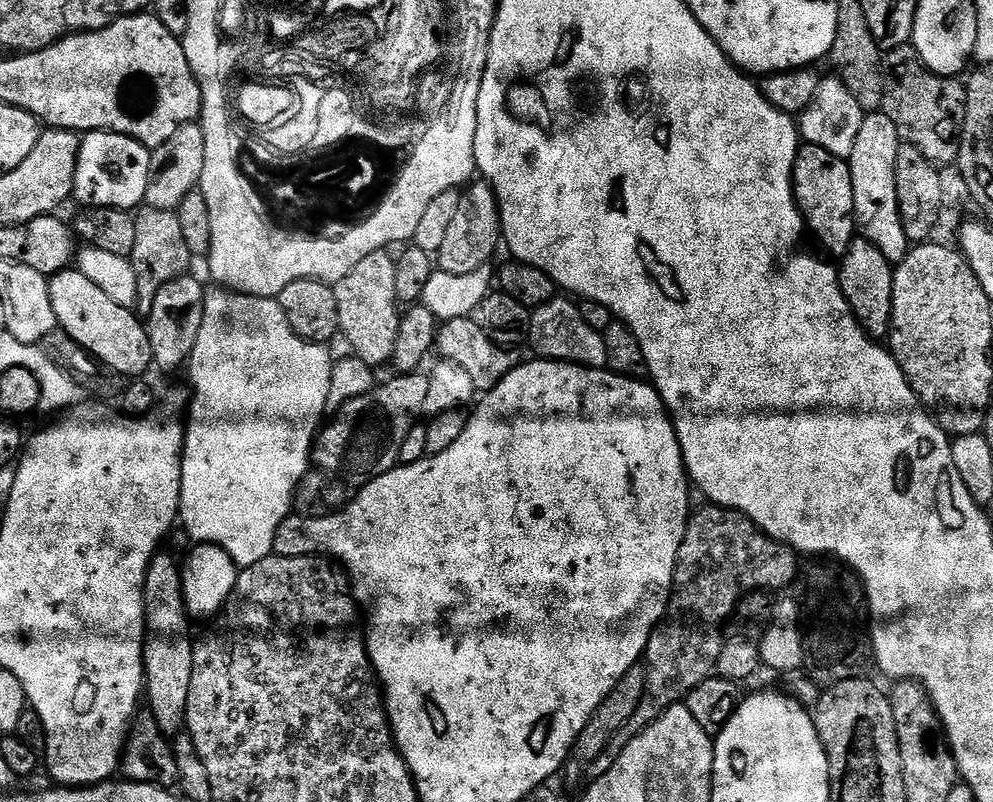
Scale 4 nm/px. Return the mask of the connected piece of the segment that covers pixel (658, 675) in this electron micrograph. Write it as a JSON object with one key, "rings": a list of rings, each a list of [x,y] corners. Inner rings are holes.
{"rings":[[[705,506],[689,519],[688,529],[682,538],[682,546],[678,550],[678,562],[676,573],[672,583],[672,597],[668,599],[668,608],[664,612],[664,618],[652,630],[652,636],[642,657],[644,673],[646,674],[646,690],[634,718],[610,738],[610,746],[597,760],[591,761],[590,774],[592,780],[600,780],[618,757],[626,750],[626,746],[638,734],[642,734],[667,708],[687,701],[688,696],[702,682],[706,682],[716,671],[716,663],[720,652],[724,649],[726,635],[724,636],[723,620],[733,615],[736,605],[750,592],[762,592],[773,590],[772,588],[788,588],[792,583],[797,583],[798,568],[796,572],[797,553],[769,538],[765,532],[761,532],[759,526],[750,522],[740,512],[730,512],[719,506]]]}

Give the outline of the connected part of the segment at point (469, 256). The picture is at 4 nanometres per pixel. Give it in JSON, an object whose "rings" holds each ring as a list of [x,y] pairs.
{"rings":[[[473,183],[461,195],[458,211],[454,213],[454,218],[450,221],[446,239],[442,241],[438,253],[438,268],[446,274],[474,274],[474,270],[483,268],[489,263],[488,259],[495,254],[496,247],[501,247],[502,233],[496,196],[487,183],[479,183]]]}

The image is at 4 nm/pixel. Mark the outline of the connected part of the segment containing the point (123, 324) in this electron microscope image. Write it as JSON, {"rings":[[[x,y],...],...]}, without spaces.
{"rings":[[[79,270],[57,272],[49,279],[48,285],[58,327],[70,334],[70,338],[74,338],[74,342],[78,342],[78,346],[82,346],[95,360],[101,360],[125,378],[143,377],[143,372],[153,367],[148,329],[133,309],[118,306],[118,302],[113,302]]]}

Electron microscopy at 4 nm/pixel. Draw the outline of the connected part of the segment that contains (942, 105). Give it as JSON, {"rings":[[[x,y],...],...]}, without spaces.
{"rings":[[[911,46],[891,49],[880,61],[880,77],[882,78],[880,106],[886,114],[886,118],[890,118],[890,122],[894,122],[901,141],[917,148],[932,164],[955,165],[956,155],[960,149],[958,143],[960,125],[964,123],[964,103],[968,97],[965,85],[956,78],[935,76],[929,68],[924,66],[916,54],[915,48]]]}

